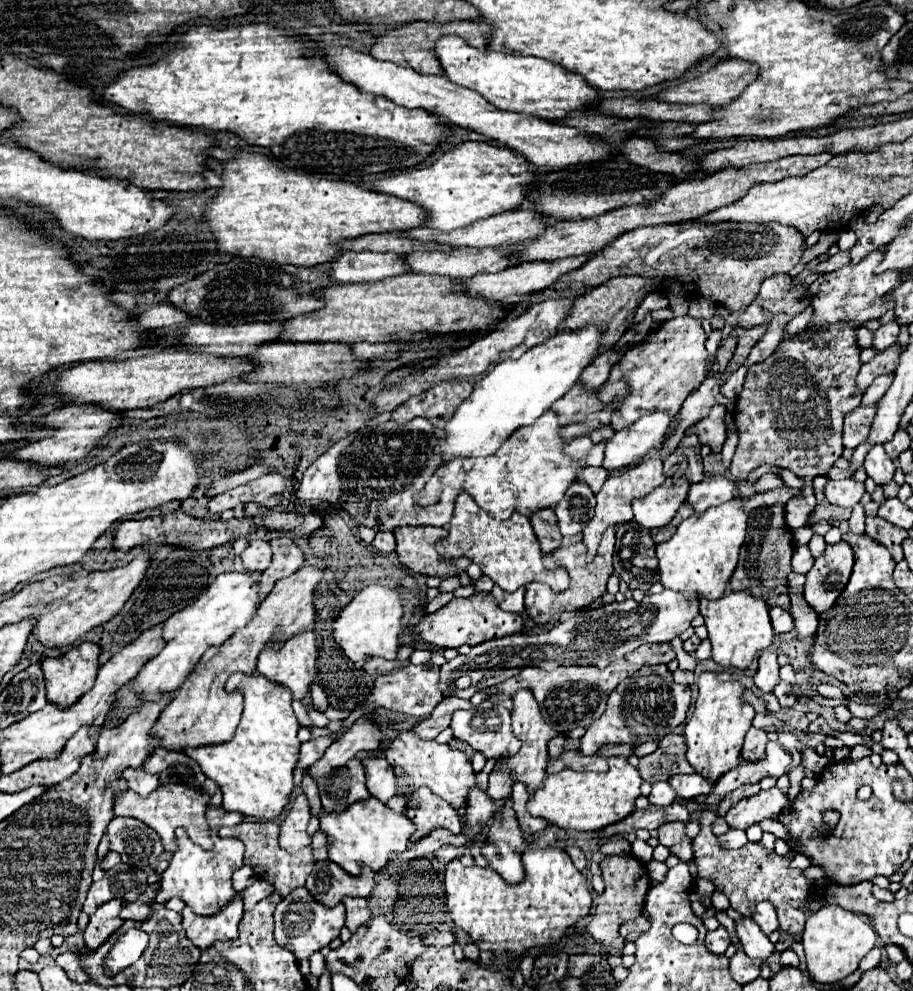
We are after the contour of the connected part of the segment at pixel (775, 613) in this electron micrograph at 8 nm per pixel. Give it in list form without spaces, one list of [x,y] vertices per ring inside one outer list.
[[[775,606],[775,608],[769,610],[769,614],[771,614],[771,624],[773,624],[775,632],[789,632],[789,630],[793,630],[793,618],[791,618],[789,612],[785,612],[783,608]]]

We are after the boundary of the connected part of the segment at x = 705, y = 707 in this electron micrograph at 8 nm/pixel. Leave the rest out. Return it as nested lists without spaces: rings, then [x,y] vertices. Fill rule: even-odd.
[[[717,672],[699,674],[697,686],[699,696],[693,706],[693,714],[685,724],[685,742],[687,742],[687,760],[689,764],[709,780],[717,780],[727,770],[741,764],[741,746],[745,732],[751,728],[755,710],[743,700],[745,686],[737,680],[721,682]]]

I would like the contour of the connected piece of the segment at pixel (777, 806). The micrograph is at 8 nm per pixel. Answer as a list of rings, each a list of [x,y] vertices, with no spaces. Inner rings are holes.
[[[773,786],[769,790],[761,790],[751,798],[739,800],[735,806],[729,808],[725,820],[731,828],[747,830],[751,824],[777,816],[787,804],[789,804],[789,796],[781,792],[777,786]]]

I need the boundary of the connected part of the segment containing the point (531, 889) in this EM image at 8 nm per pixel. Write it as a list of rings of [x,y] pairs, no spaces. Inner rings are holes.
[[[527,848],[521,856],[525,868],[525,880],[519,884],[507,884],[493,868],[463,866],[461,860],[451,860],[445,870],[445,898],[451,912],[451,920],[457,928],[463,928],[471,940],[481,948],[481,942],[489,942],[491,950],[509,950],[521,954],[527,948],[557,942],[569,926],[581,916],[591,912],[591,892],[585,876],[573,866],[565,850],[559,848]]]

